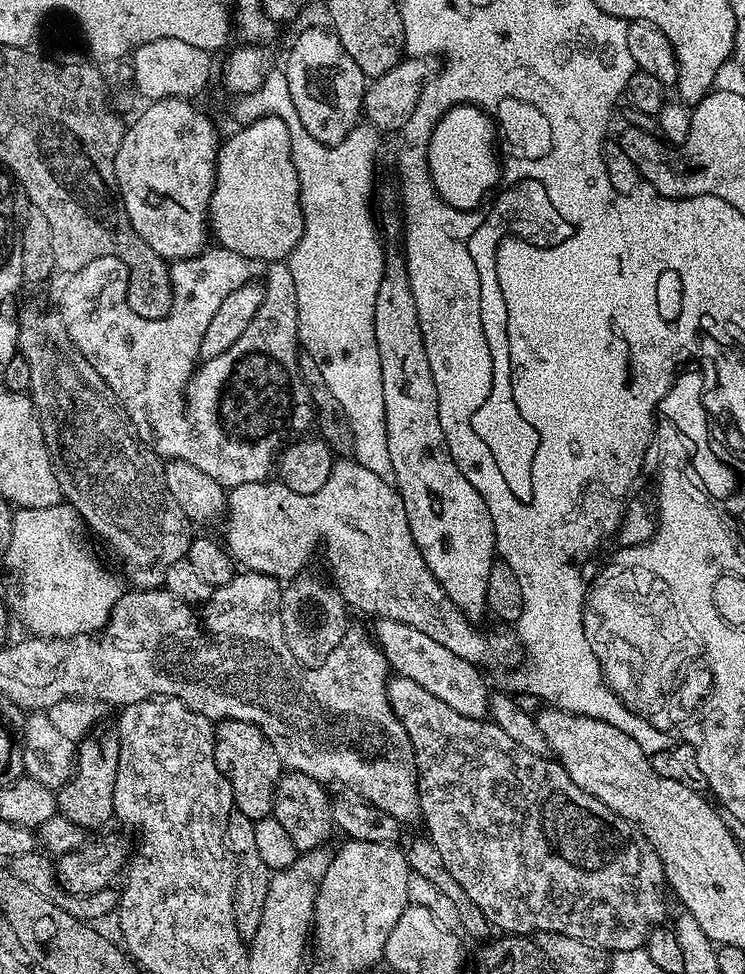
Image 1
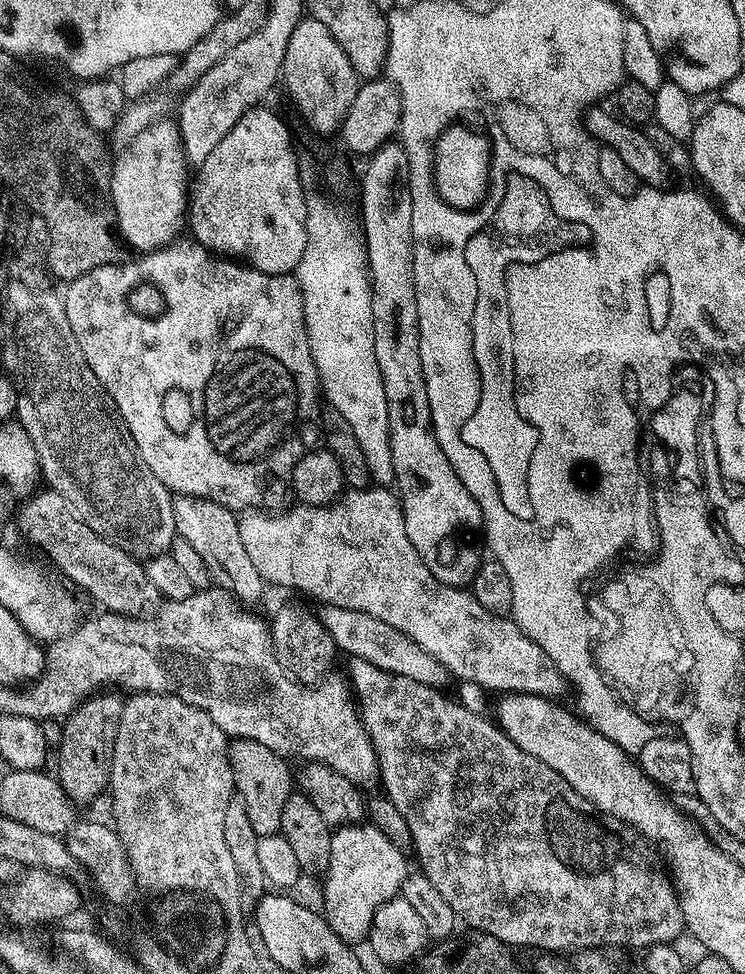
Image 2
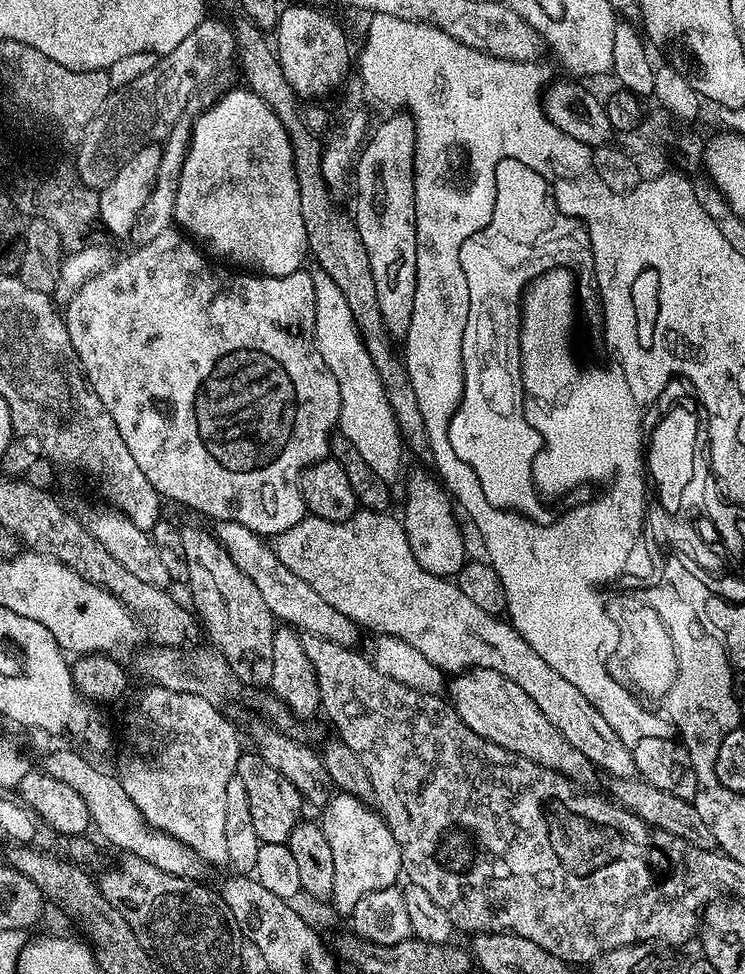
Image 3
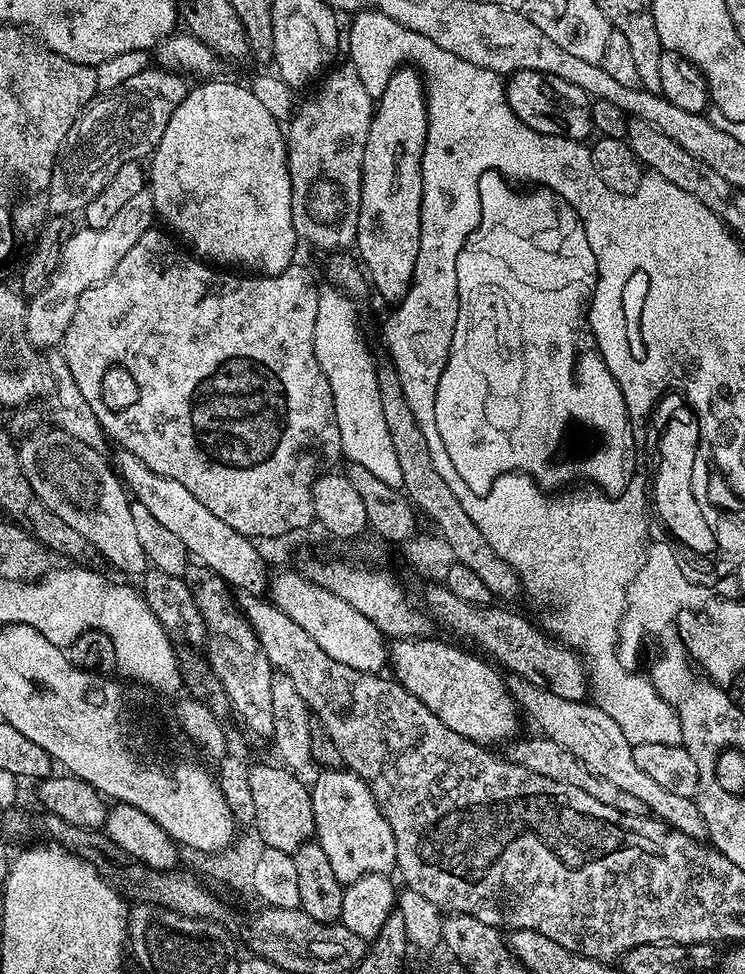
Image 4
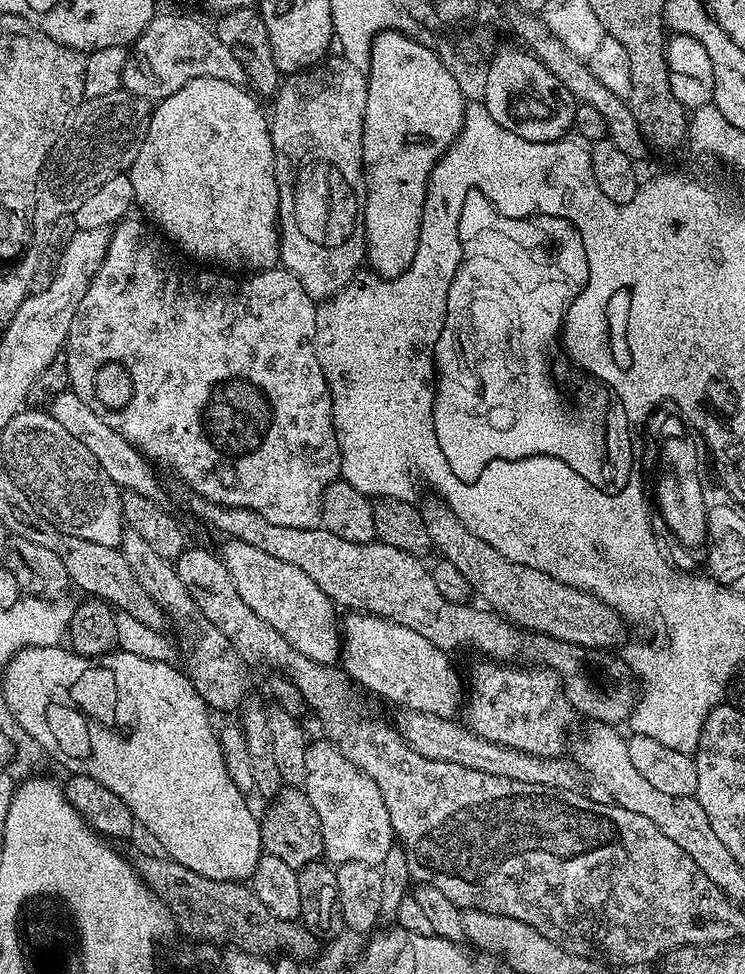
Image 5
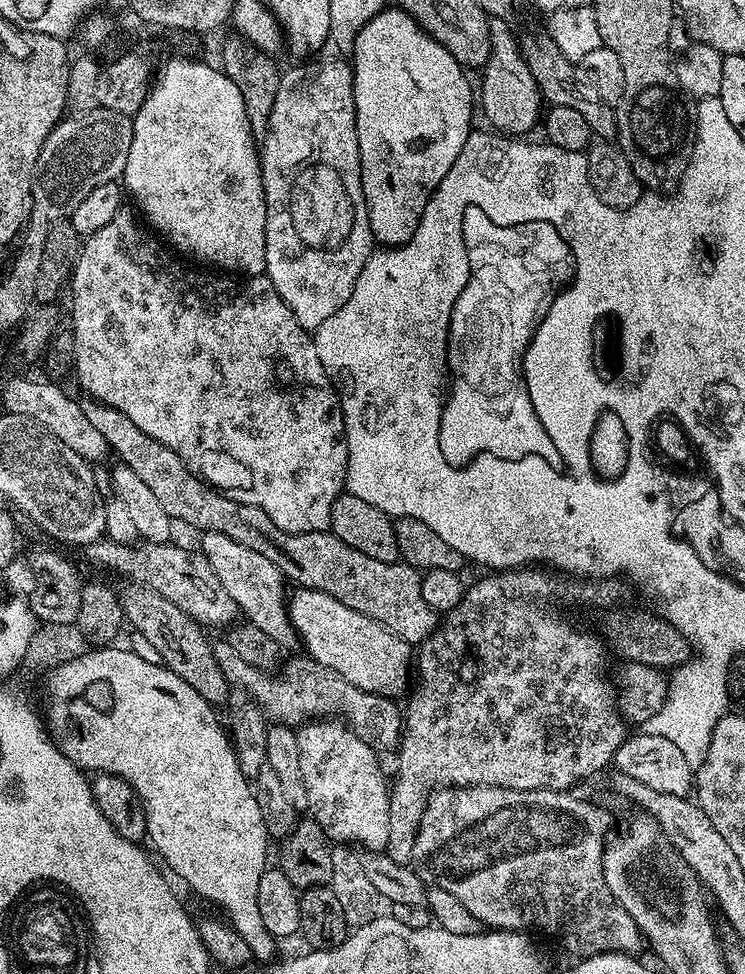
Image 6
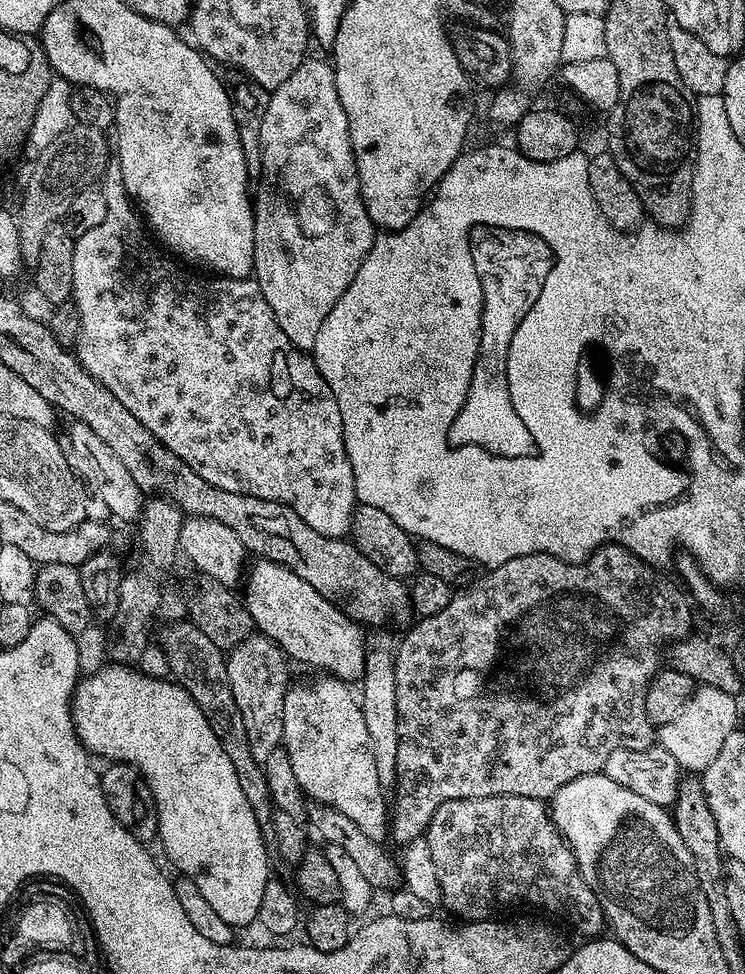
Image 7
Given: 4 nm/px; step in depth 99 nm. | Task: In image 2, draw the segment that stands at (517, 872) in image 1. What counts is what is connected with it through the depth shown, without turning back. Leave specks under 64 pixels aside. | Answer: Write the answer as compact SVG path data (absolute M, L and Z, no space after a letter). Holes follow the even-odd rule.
M353 659L349 664L347 679L354 693L355 703L358 705L360 721L372 739L376 751L378 780L379 783L384 783L383 795L387 796L390 802L394 802L394 806L398 806L398 814L402 814L408 826L411 843L413 845L416 843L416 856L420 859L419 871L423 872L426 878L430 878L430 882L434 882L438 894L446 898L446 902L456 911L457 917L463 923L464 920L468 923L469 929L490 934L503 941L506 946L515 946L517 949L518 947L544 948L540 950L547 950L552 954L568 954L564 952L572 954L581 948L605 946L612 950L617 950L616 948L647 950L654 944L671 944L679 941L680 931L683 933L686 925L684 916L680 912L675 883L661 853L636 829L622 820L589 810L578 799L572 787L558 773L550 770L546 762L534 758L534 754L522 751L487 715L468 710L452 696L451 698L443 696L443 691L439 687L387 672L371 665L370 662Z

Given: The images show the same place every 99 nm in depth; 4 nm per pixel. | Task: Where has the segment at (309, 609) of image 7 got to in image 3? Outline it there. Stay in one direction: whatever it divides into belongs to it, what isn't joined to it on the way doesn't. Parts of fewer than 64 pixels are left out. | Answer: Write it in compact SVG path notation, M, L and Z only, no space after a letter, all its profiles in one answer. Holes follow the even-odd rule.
M470 668L451 677L450 683L446 688L447 695L450 697L452 709L458 714L474 734L526 758L543 768L549 768L555 772L560 772L567 776L569 780L580 786L588 786L595 776L598 776L597 769L582 754L582 750L574 750L562 734L534 706L534 698L522 690L522 686L517 686L510 682L498 670L489 668Z

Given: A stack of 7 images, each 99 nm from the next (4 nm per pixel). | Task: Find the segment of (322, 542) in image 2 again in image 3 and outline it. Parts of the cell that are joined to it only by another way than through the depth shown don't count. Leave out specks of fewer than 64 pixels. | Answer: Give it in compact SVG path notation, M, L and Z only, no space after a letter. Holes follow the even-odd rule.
M357 510L349 520L330 522L308 514L290 526L290 530L274 538L274 549L278 562L282 562L290 574L298 574L306 586L318 593L318 598L330 602L338 614L346 614L346 618L350 618L361 629L369 628L372 634L392 635L408 642L445 674L459 674L470 668L498 670L498 674L522 686L522 690L534 698L534 706L538 706L538 710L550 718L558 734L562 734L562 738L566 738L574 750L582 750L582 754L586 754L589 762L601 773L609 772L609 777L617 780L637 775L631 747L624 744L618 734L614 734L610 722L606 722L606 718L602 718L602 714L590 706L586 694L574 686L571 678L558 674L546 657L540 656L507 619L486 614L486 610L470 602L470 598L466 598L466 594L462 594L462 590L458 590L451 579L432 576L418 566L418 558L414 558L414 550L410 550L403 523L397 517L395 520L388 512Z

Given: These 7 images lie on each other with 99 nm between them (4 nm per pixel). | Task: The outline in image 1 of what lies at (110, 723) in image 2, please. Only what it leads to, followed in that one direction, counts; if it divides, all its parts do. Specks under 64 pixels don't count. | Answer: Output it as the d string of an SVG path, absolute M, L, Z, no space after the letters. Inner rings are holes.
M93 727L92 731L75 745L72 777L56 792L59 815L65 816L85 830L100 828L114 816L114 778L118 778L120 738L115 727L100 727Z

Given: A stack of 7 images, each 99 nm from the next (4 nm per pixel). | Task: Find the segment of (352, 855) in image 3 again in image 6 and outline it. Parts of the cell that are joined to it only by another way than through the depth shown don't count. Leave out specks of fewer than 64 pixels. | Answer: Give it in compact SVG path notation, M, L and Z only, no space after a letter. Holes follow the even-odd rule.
M317 718L307 721L295 729L296 738L298 740L298 766L302 766L302 782L306 782L306 798L308 799L307 811L310 813L311 819L318 822L318 826L325 834L328 835L329 841L343 842L348 846L358 846L361 849L370 852L379 852L386 846L386 837L390 831L390 802L388 801L389 781L384 780L384 772L379 768L380 760L377 749L371 748L362 738L358 738L358 734L354 734L347 723L340 718Z

